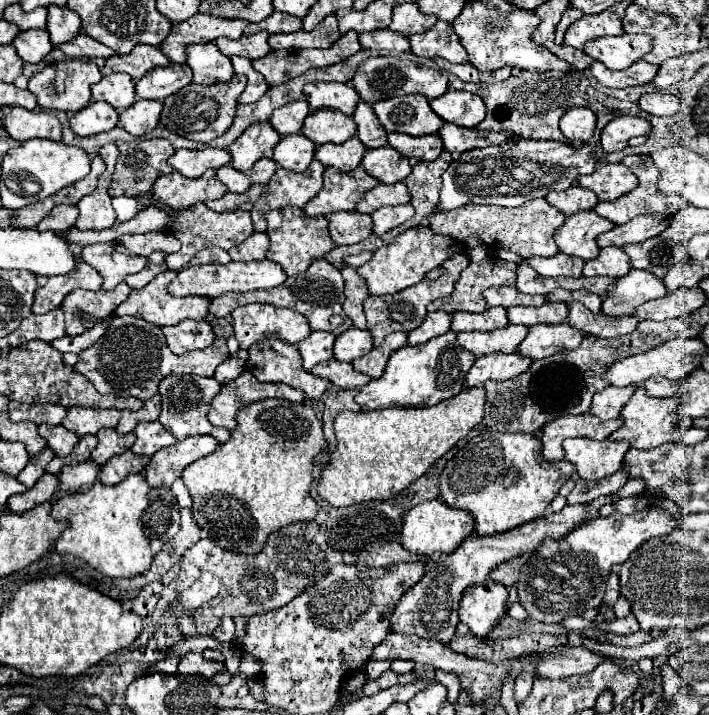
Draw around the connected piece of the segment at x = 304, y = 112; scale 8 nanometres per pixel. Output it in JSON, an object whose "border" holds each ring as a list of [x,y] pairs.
{"border":[[[300,98],[300,100],[294,100],[294,102],[288,102],[288,104],[280,106],[272,114],[270,124],[274,126],[274,130],[280,136],[288,136],[288,134],[292,134],[292,130],[298,130],[300,132],[302,122],[308,116],[308,112],[310,112],[308,102],[304,98]]]}

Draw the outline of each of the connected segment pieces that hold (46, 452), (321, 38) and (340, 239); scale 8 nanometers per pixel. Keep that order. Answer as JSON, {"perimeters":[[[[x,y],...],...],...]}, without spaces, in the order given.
{"perimeters":[[[[44,448],[40,454],[36,454],[36,456],[32,456],[30,458],[30,462],[28,462],[28,466],[16,476],[26,488],[32,488],[34,484],[36,484],[36,480],[44,474],[44,468],[46,468],[46,464],[50,462],[54,458],[54,452],[52,452],[52,448]]],[[[326,16],[320,24],[314,26],[312,32],[292,32],[292,34],[272,34],[268,38],[268,44],[272,50],[280,50],[280,48],[328,48],[332,46],[338,38],[340,38],[340,30],[338,30],[338,20],[336,16]]],[[[336,212],[328,216],[330,236],[336,244],[356,244],[372,234],[370,214],[360,212]]]]}

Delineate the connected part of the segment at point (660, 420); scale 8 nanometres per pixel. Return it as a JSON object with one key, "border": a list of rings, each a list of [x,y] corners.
{"border":[[[638,386],[634,390],[632,398],[620,410],[620,418],[624,420],[624,424],[610,436],[610,440],[614,440],[614,442],[628,440],[632,448],[656,448],[666,442],[678,442],[678,440],[682,440],[684,432],[692,424],[688,416],[682,416],[678,412],[678,406],[680,406],[680,396],[652,398],[644,392],[642,386]]]}

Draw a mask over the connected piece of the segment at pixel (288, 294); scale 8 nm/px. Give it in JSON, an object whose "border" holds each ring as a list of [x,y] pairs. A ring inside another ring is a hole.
{"border":[[[318,258],[316,262],[312,262],[312,266],[304,272],[304,274],[296,274],[286,278],[284,284],[272,288],[272,290],[254,290],[248,294],[222,294],[220,298],[210,298],[210,314],[212,316],[228,316],[232,314],[234,308],[250,304],[250,302],[260,302],[260,304],[272,304],[272,306],[280,306],[280,308],[292,308],[300,314],[304,314],[310,322],[312,330],[326,330],[340,336],[342,332],[346,332],[352,322],[346,318],[344,310],[342,310],[342,302],[344,302],[344,278],[340,274],[340,270],[336,266],[332,266],[330,262],[326,262],[324,258]],[[332,316],[340,316],[342,324],[340,326],[332,326],[330,318]]]}

